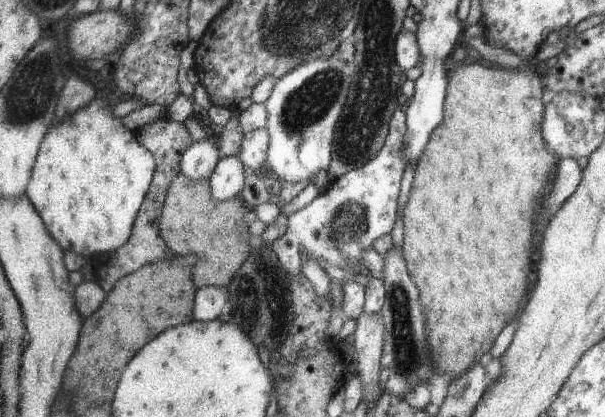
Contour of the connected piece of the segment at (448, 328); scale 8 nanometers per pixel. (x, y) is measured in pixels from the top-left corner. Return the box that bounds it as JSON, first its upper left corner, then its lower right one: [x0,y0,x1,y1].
[402,63,554,379]

